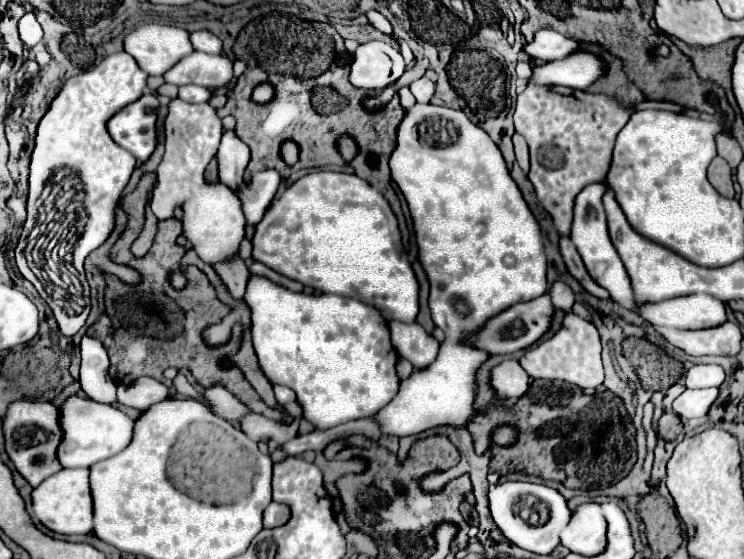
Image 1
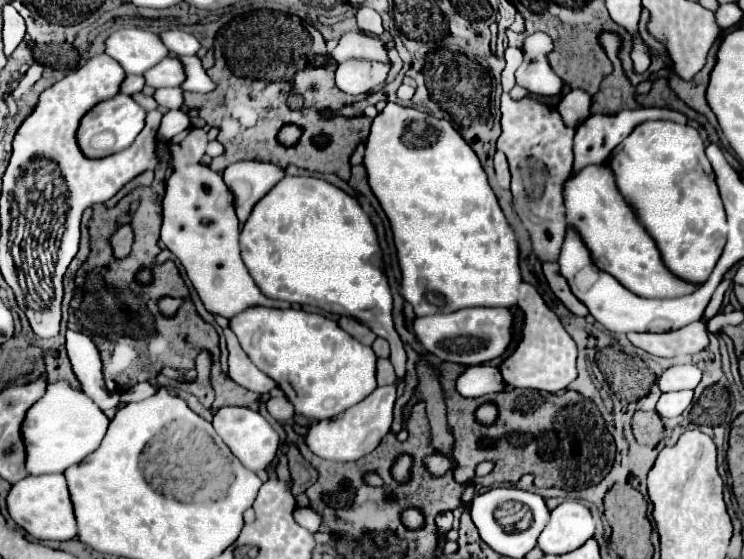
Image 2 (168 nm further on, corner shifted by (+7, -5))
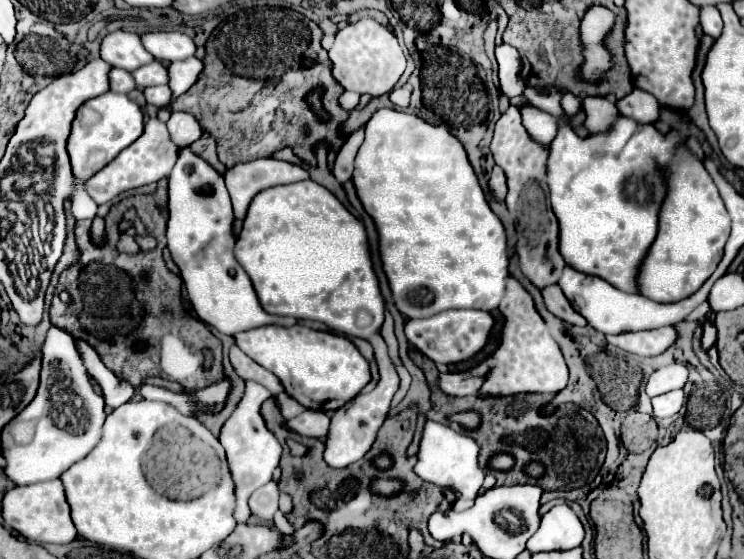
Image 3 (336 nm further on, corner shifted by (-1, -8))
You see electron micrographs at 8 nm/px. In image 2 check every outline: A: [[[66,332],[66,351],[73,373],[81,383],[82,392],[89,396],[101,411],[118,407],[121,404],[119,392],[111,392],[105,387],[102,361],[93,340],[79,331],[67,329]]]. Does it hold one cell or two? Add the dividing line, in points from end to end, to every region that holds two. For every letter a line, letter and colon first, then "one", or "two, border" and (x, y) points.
A: one

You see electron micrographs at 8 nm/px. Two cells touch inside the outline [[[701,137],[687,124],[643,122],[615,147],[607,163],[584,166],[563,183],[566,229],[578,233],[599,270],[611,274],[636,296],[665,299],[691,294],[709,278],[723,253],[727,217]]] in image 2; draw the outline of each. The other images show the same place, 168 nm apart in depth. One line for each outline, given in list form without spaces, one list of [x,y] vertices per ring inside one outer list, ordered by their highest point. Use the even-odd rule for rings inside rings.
[[[661,120],[643,122],[615,147],[612,156],[607,160],[614,172],[619,191],[656,243],[663,265],[680,280],[696,285],[705,283],[715,269],[728,233],[723,201],[719,195],[715,173],[705,155],[706,143],[701,137],[696,128],[687,124]]]
[[[608,163],[587,165],[573,172],[563,183],[562,194],[566,229],[576,231],[595,266],[611,274],[627,290],[642,298],[665,299],[686,296],[699,288],[695,283],[680,280],[663,265],[656,243],[625,201]]]

